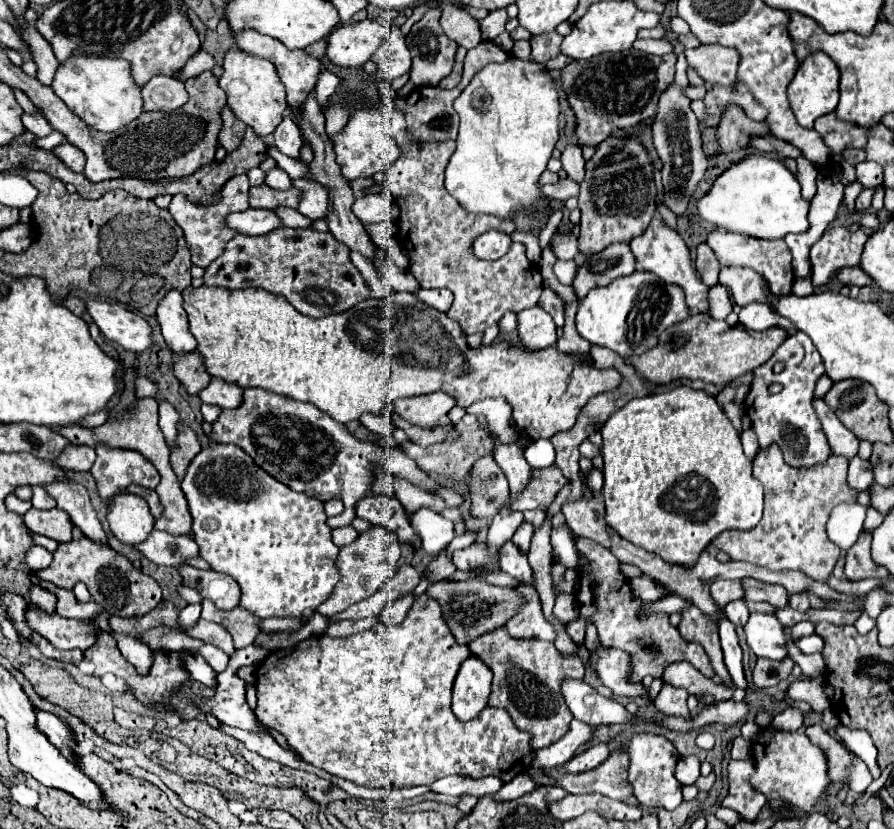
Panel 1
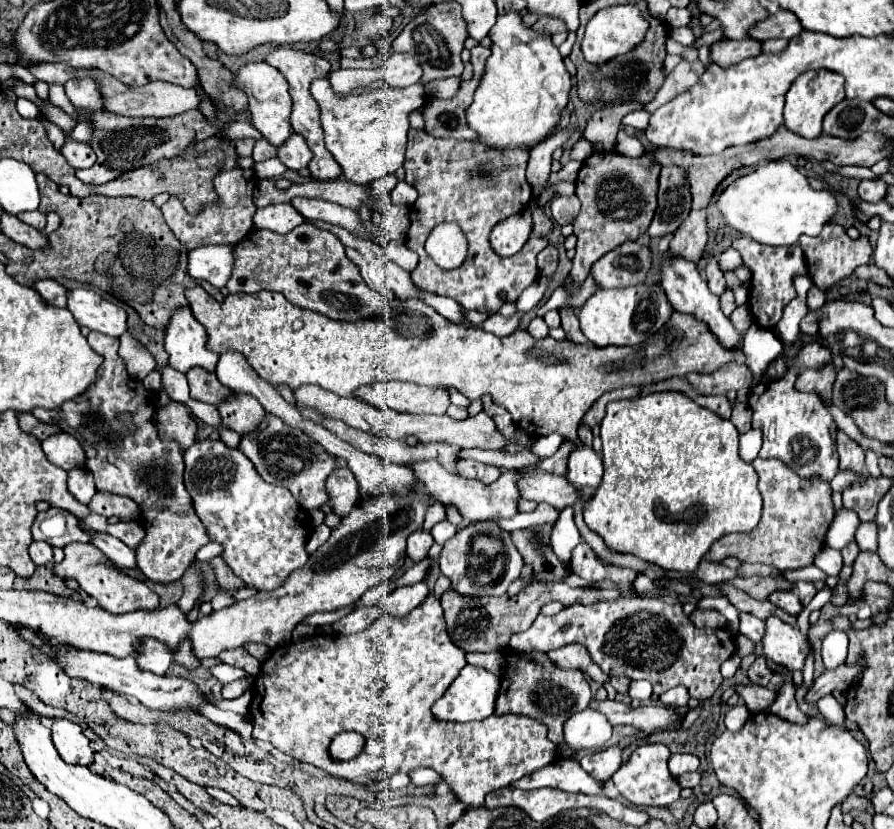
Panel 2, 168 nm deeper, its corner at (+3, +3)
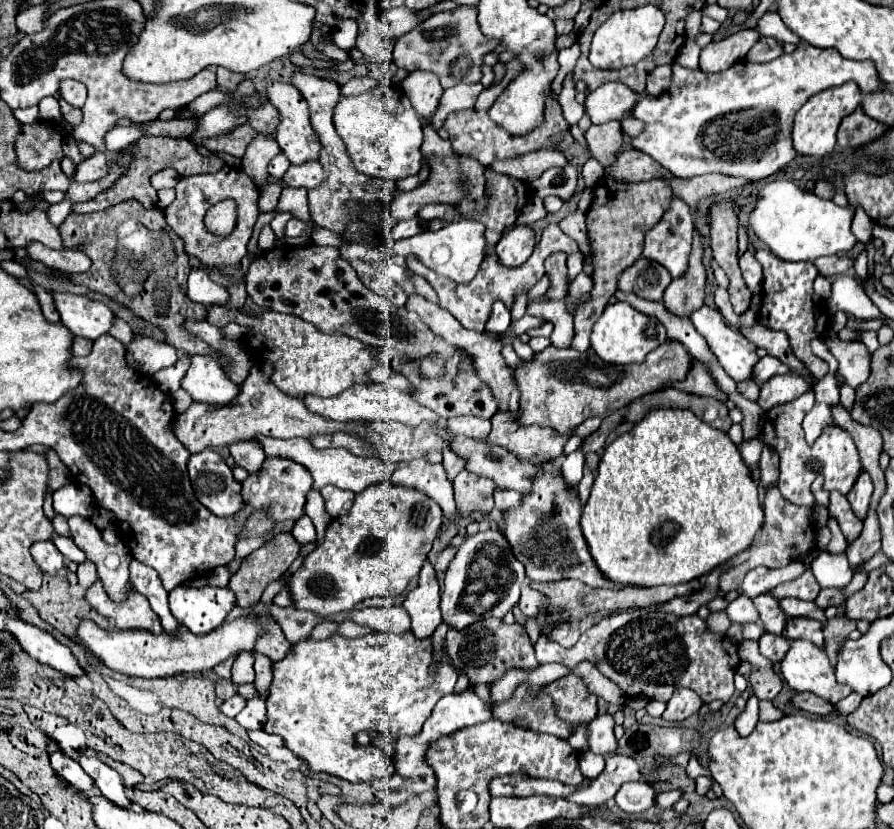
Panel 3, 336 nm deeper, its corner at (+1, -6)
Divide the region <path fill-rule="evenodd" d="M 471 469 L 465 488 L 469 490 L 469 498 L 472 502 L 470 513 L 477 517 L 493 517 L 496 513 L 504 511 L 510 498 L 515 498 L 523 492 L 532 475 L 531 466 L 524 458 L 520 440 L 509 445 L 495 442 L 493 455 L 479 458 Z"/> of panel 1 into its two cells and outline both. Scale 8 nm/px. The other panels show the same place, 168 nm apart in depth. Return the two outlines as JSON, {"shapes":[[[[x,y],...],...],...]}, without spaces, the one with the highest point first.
{"shapes":[[[[514,441],[514,444],[500,444],[495,442],[493,459],[496,460],[501,471],[504,472],[509,483],[509,497],[515,498],[522,493],[525,485],[529,483],[532,475],[531,466],[524,458],[522,442]]],[[[493,455],[479,458],[471,469],[465,488],[472,502],[472,516],[493,517],[504,511],[510,501],[509,483]]]]}

